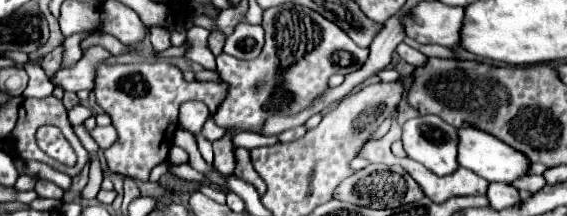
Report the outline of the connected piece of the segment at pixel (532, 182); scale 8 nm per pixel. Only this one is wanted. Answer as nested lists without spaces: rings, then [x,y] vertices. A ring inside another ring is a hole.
[[[531,174],[531,176],[527,176],[527,180],[517,180],[515,182],[515,188],[517,190],[527,190],[527,192],[539,192],[539,188],[543,188],[547,182],[545,182],[545,178],[543,176],[535,176],[535,174]]]

